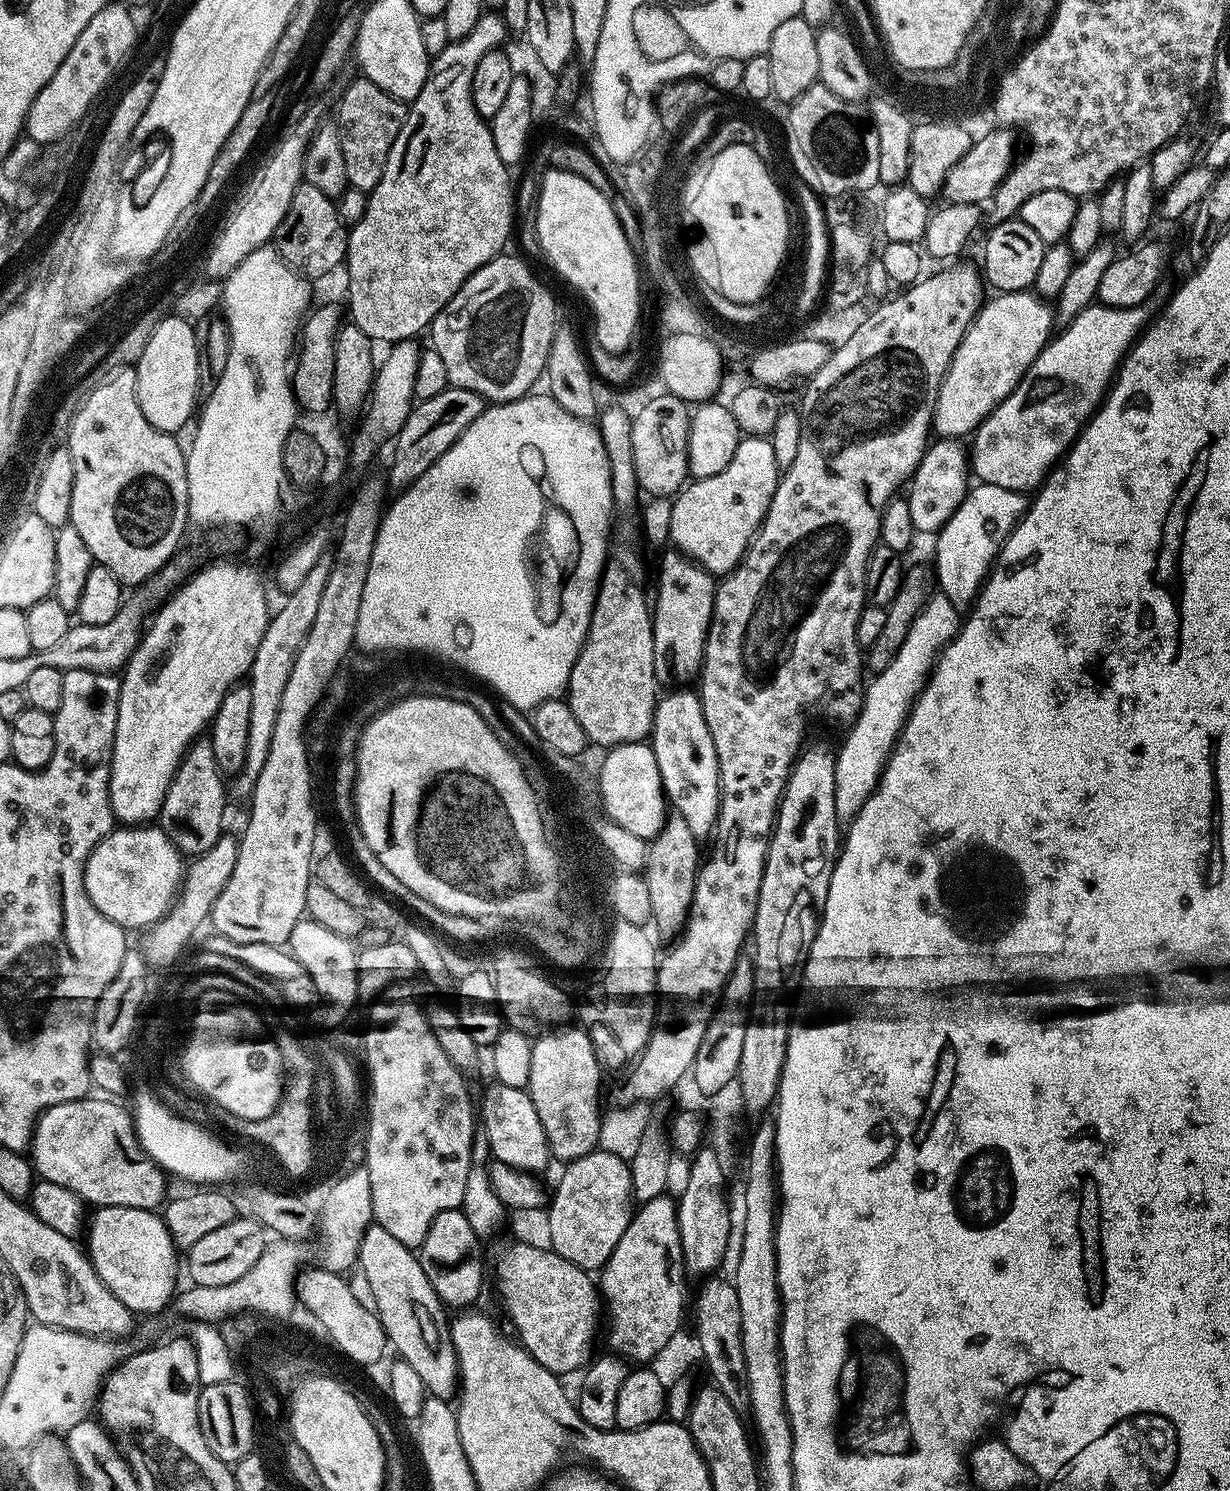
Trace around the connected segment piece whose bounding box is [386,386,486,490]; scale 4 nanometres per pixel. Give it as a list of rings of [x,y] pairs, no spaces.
[[[444,388],[442,394],[434,394],[434,398],[419,401],[413,407],[405,425],[394,439],[396,453],[392,456],[392,469],[386,472],[386,480],[396,490],[403,490],[421,476],[427,468],[461,436],[484,411],[485,401],[478,394],[465,388]]]

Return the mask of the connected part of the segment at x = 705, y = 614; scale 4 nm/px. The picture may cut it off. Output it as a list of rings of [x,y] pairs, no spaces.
[[[668,550],[668,553],[660,560],[660,577],[656,580],[656,604],[654,600],[654,611],[652,612],[654,646],[658,650],[668,648],[668,668],[680,680],[695,681],[699,677],[700,667],[704,665],[704,647],[708,637],[708,626],[712,621],[716,586],[717,581],[712,573],[689,560],[687,556],[681,556],[675,550]]]

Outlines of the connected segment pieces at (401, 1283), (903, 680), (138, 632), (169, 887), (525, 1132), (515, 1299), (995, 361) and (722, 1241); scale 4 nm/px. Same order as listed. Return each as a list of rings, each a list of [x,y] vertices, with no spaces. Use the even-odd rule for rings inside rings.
[[[372,1224],[360,1239],[359,1270],[368,1283],[368,1292],[373,1300],[371,1303],[380,1317],[387,1343],[396,1347],[400,1355],[397,1357],[417,1372],[425,1389],[431,1395],[433,1392],[437,1401],[447,1401],[447,1396],[455,1397],[460,1382],[460,1363],[452,1345],[449,1321],[444,1321],[445,1305],[440,1303],[434,1286],[430,1286],[419,1255],[384,1227]]]
[[[943,594],[929,595],[922,610],[914,618],[902,646],[898,646],[892,656],[892,661],[875,673],[869,684],[867,681],[862,692],[860,711],[857,712],[856,719],[851,721],[849,728],[852,729],[841,742],[840,752],[838,748],[835,753],[834,806],[837,817],[855,816],[868,793],[875,788],[889,752],[896,747],[896,738],[904,727],[904,721],[908,719],[912,703],[924,689],[924,683],[928,680],[928,674],[932,671],[941,648],[956,637],[956,631],[962,623],[961,613],[956,612],[959,612],[957,605],[952,604],[950,598]]]
[[[172,564],[165,565],[159,574],[149,581],[149,584],[139,587],[135,591],[137,593],[130,600],[125,599],[120,605],[118,614],[105,625],[90,626],[79,622],[71,625],[57,646],[50,646],[49,650],[41,652],[43,665],[54,666],[63,672],[70,669],[84,669],[100,673],[119,671],[128,663],[129,657],[132,656],[140,642],[145,623],[144,612],[147,598],[156,595],[163,582],[175,580],[176,570],[173,566]]]
[[[120,826],[97,844],[84,864],[84,885],[90,902],[125,930],[147,930],[167,914],[181,888],[185,857],[159,826]]]
[[[499,1082],[484,1092],[484,1097],[478,1100],[478,1120],[482,1125],[482,1132],[489,1140],[491,1155],[510,1166],[515,1172],[525,1174],[540,1174],[540,1171],[550,1161],[548,1143],[542,1122],[534,1110],[532,1096],[518,1086],[506,1086]]]
[[[512,1242],[496,1260],[496,1292],[504,1299],[504,1308],[520,1335],[519,1343],[546,1370],[557,1374],[579,1373],[593,1359],[592,1327],[596,1324],[600,1304],[602,1308],[602,1300],[593,1277],[591,1280],[588,1276],[591,1275],[585,1269],[574,1266],[574,1262],[562,1258],[557,1252],[535,1249],[519,1242]]]
[[[1033,291],[999,293],[990,300],[991,298],[981,305],[971,326],[964,332],[963,340],[956,347],[944,379],[936,390],[938,396],[934,398],[935,414],[932,424],[937,437],[957,439],[975,433],[982,421],[1015,390],[1034,358],[1051,339],[1053,307]]]
[[[707,1146],[699,1147],[681,1196],[678,1196],[676,1221],[679,1224],[680,1245],[684,1255],[684,1267],[689,1273],[712,1272],[720,1264],[728,1239],[732,1236],[730,1212],[724,1198],[725,1171],[722,1171],[716,1155]]]

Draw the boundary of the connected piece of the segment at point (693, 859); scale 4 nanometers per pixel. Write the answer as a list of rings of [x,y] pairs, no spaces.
[[[680,813],[667,815],[659,834],[649,843],[648,868],[644,873],[647,890],[650,893],[652,924],[656,926],[659,936],[668,940],[677,939],[683,931],[691,915],[692,903],[695,900],[696,881],[700,874],[698,870],[698,844],[686,820]]]

